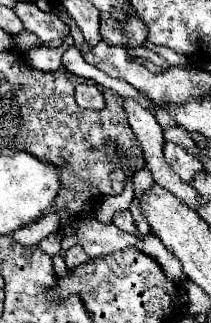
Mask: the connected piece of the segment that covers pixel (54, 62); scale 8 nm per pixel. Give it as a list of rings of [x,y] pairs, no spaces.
[[[38,47],[30,49],[24,55],[28,57],[28,63],[40,71],[54,71],[62,65],[62,49],[60,47]]]

